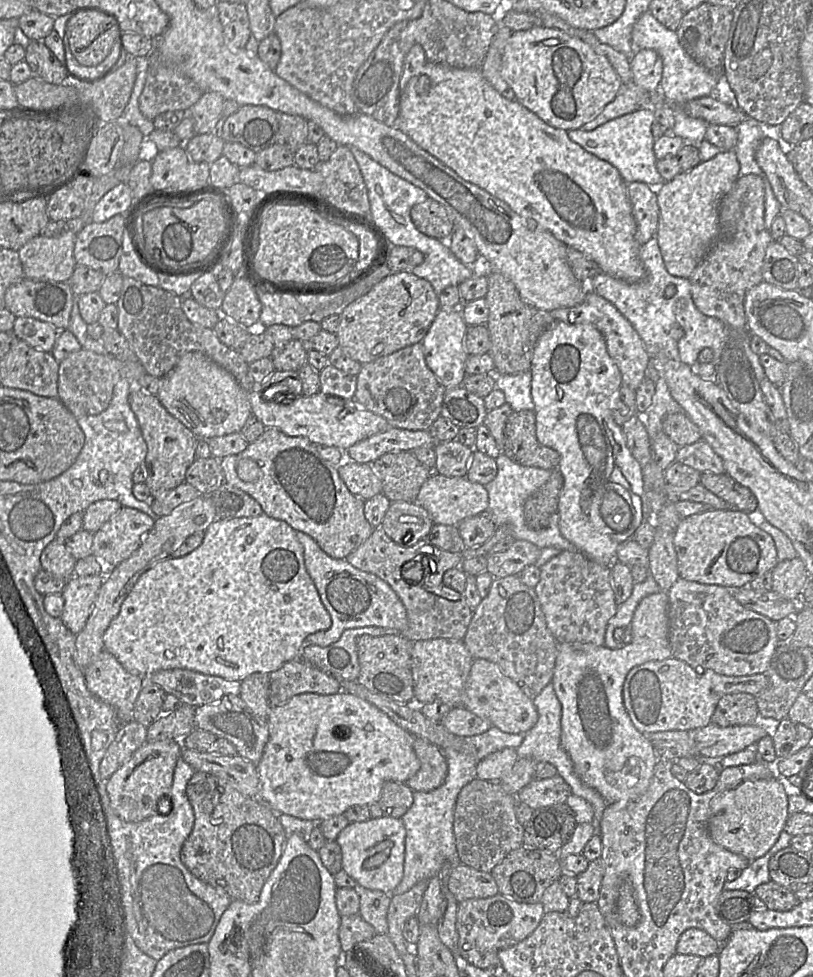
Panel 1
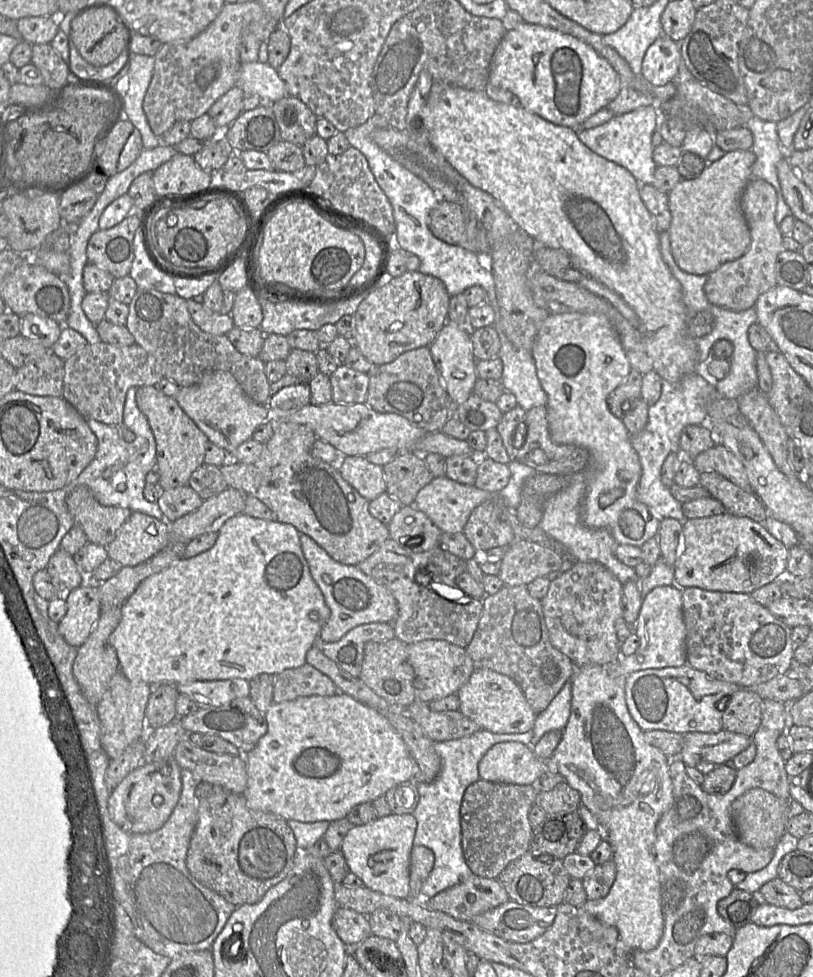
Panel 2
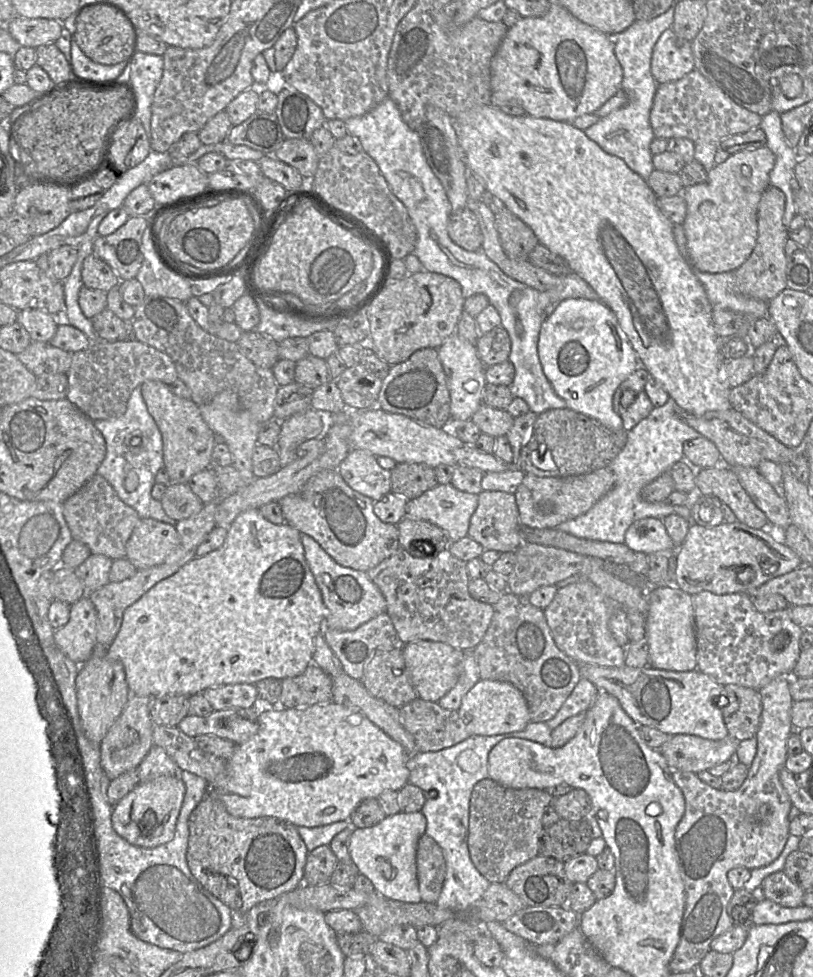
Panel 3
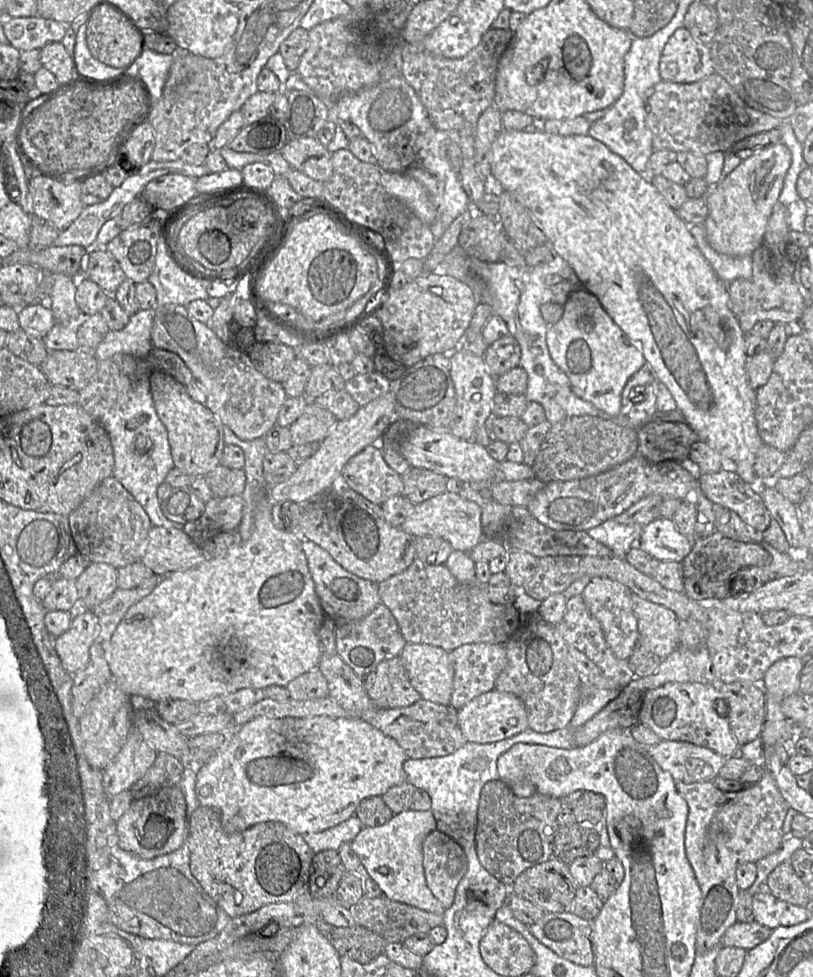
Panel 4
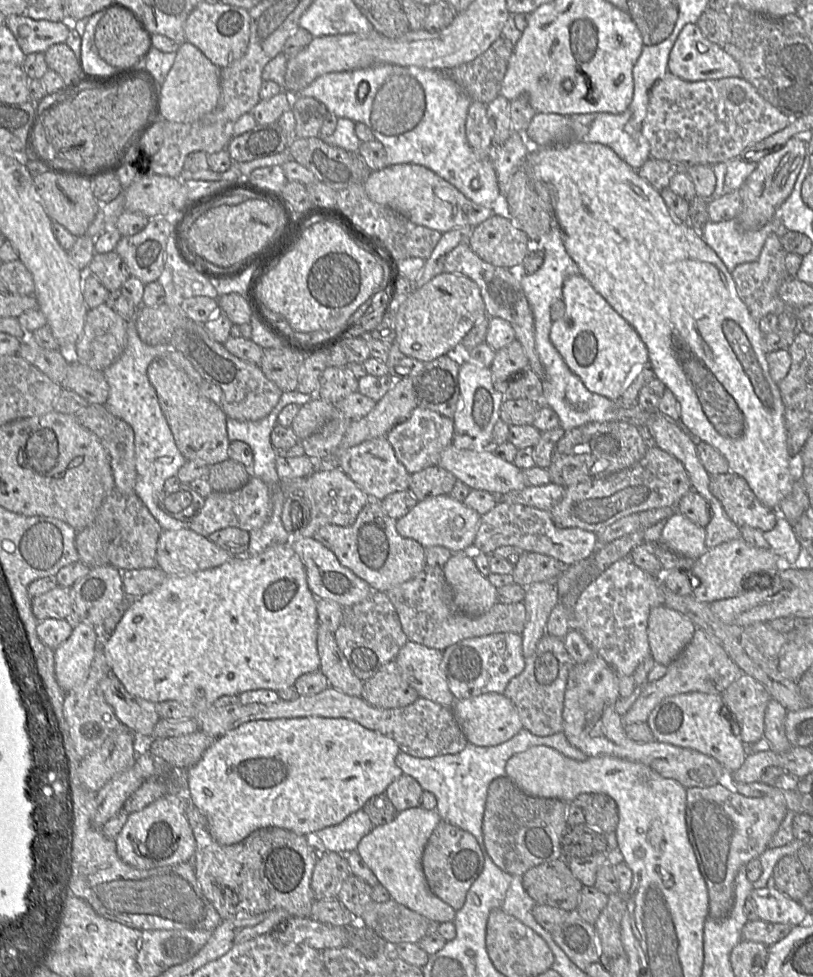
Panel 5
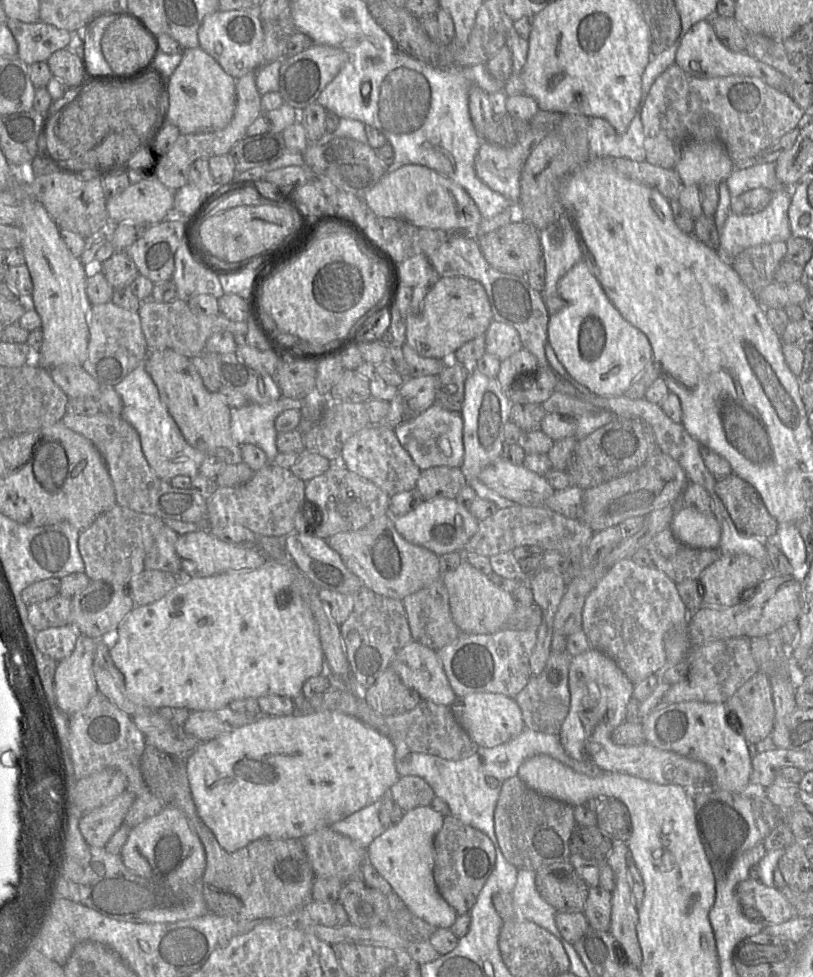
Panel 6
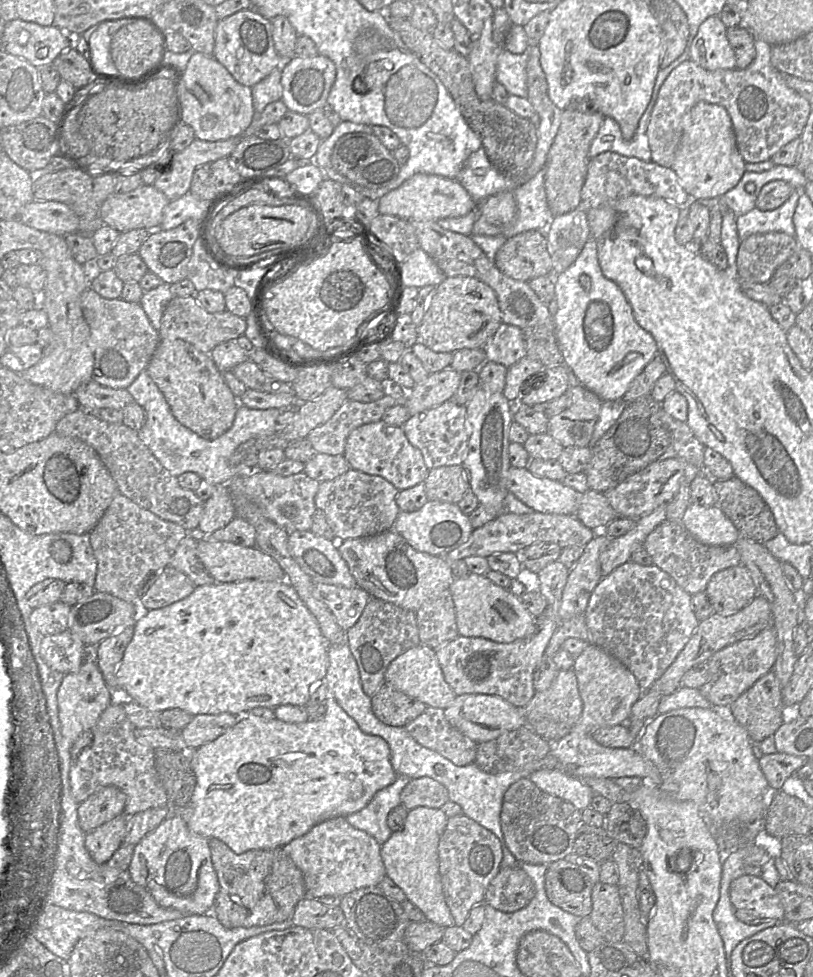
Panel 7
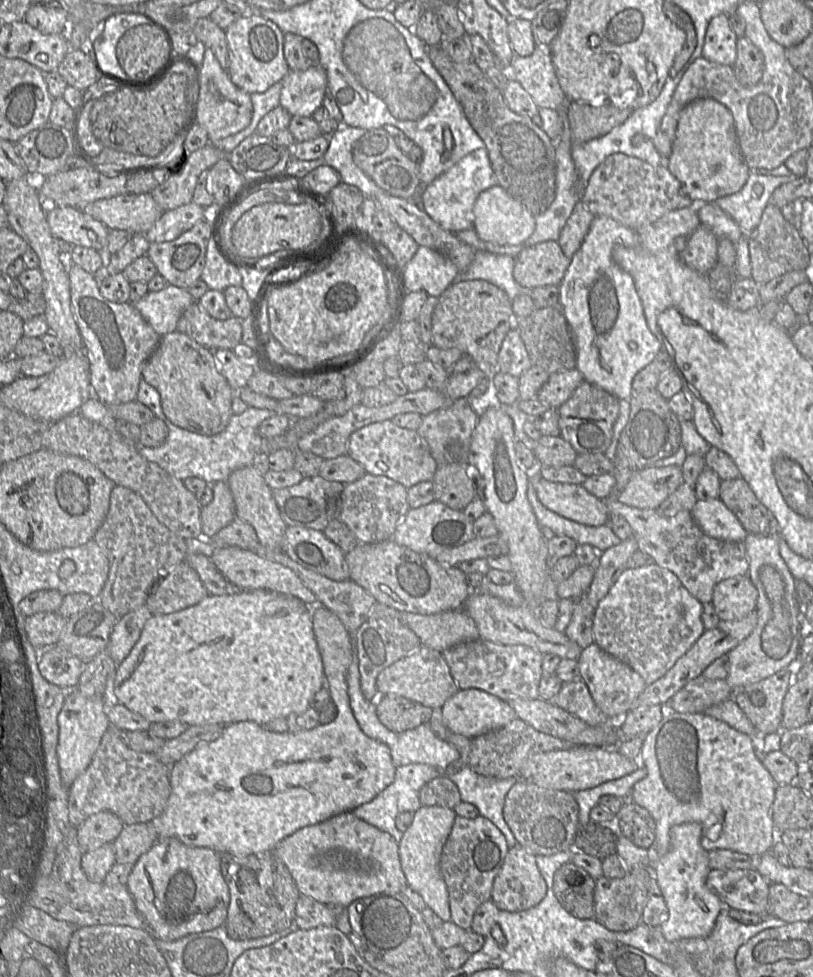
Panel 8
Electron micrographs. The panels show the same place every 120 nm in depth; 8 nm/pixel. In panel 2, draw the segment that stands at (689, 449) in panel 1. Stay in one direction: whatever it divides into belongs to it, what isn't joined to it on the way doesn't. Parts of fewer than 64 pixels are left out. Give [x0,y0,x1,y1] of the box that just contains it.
[691,443,753,492]

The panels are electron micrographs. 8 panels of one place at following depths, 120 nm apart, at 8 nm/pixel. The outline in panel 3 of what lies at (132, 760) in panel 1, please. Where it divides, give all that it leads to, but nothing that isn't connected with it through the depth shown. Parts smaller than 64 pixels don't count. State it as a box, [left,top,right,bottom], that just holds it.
[112,776,185,848]

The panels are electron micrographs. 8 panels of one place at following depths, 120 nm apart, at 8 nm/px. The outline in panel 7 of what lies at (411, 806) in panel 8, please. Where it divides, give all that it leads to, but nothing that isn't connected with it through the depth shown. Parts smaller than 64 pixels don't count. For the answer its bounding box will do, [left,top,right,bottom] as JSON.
[346,775,410,845]

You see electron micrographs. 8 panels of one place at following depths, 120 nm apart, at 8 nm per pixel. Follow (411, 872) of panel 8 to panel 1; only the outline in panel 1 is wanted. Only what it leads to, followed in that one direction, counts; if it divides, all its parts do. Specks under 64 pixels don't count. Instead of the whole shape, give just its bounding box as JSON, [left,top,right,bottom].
[337,817,406,894]

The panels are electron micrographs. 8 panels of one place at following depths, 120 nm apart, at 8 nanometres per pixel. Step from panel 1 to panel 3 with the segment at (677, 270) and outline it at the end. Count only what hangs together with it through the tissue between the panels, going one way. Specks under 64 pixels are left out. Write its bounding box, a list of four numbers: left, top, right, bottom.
[682,146,775,273]

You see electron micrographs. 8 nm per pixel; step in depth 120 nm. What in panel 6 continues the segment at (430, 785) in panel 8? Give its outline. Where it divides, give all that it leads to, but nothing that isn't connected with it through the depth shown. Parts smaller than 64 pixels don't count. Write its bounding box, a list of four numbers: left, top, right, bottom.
[389,775,435,812]

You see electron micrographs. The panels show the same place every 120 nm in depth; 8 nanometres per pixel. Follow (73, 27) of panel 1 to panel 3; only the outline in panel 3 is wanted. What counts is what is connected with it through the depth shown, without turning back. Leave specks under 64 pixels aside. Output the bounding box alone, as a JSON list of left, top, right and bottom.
[74,3,137,65]

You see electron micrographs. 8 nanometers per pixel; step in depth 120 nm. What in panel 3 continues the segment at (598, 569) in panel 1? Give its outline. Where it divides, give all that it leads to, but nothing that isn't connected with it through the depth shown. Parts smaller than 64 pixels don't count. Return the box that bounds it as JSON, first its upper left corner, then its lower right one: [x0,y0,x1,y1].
[543,580,625,667]

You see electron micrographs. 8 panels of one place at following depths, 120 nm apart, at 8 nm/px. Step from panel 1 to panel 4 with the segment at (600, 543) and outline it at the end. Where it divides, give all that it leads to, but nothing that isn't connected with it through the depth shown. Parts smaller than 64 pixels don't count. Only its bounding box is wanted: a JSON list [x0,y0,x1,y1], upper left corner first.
[546,288,694,562]

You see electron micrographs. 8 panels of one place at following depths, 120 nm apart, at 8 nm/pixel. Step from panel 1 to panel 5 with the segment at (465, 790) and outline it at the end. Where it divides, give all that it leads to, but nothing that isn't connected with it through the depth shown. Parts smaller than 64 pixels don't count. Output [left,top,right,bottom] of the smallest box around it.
[482,776,568,876]

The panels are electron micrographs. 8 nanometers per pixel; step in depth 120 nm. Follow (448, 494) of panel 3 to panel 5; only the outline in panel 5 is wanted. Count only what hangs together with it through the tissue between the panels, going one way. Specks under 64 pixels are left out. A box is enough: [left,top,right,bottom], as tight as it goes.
[396,495,481,553]

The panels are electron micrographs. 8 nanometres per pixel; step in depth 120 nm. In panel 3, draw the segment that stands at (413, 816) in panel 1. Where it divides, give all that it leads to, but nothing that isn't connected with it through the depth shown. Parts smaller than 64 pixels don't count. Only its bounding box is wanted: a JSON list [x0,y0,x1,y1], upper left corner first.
[408,721,552,913]

